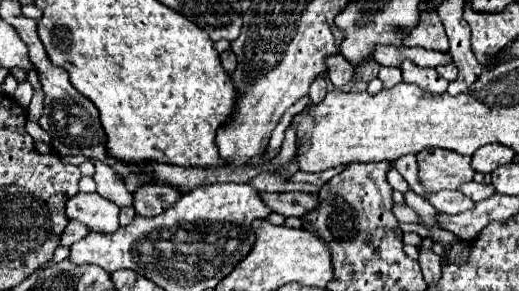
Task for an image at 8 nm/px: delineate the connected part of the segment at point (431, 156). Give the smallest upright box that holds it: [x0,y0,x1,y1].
[417,148,473,190]

